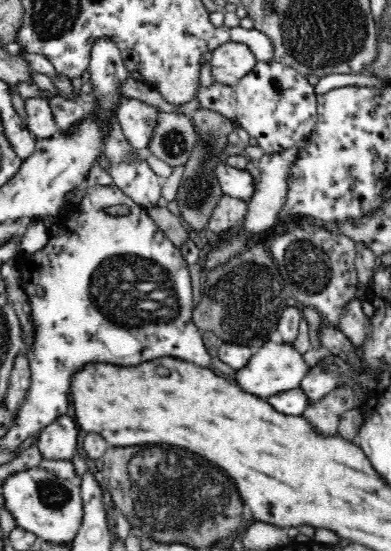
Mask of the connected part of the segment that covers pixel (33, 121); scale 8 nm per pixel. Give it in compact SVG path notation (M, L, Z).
M47 96L26 99L24 105L27 112L26 129L33 137L49 139L59 134Z

